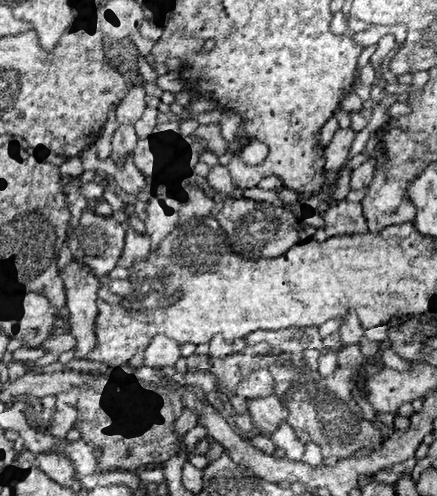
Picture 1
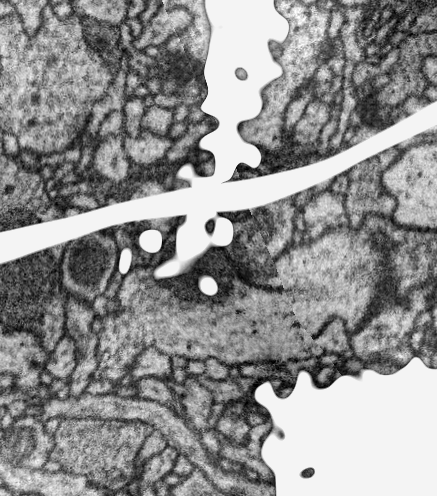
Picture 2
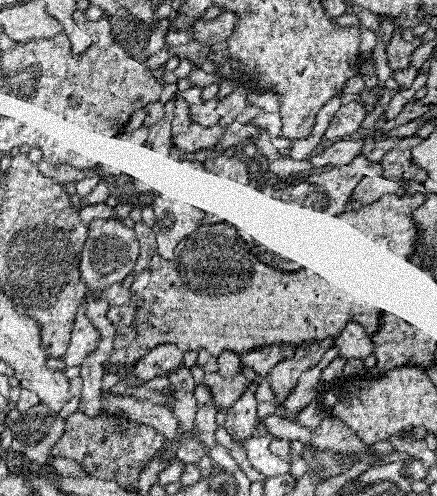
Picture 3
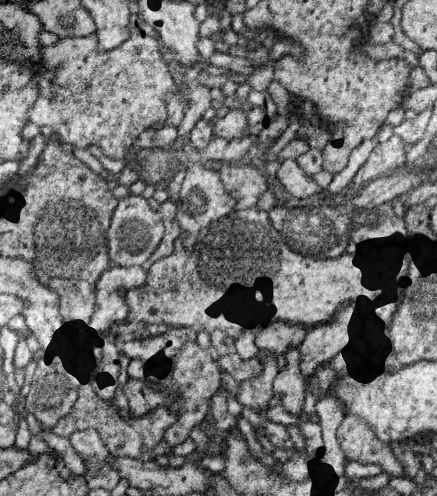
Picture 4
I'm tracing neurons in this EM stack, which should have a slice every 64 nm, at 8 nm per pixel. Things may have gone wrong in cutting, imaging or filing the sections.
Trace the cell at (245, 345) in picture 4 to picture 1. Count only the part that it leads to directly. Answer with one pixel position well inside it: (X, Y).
(218, 349)

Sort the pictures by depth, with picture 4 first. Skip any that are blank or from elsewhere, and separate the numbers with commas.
4, 3, 2, 1

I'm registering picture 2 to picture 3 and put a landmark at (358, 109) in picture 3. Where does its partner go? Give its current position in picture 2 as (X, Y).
(323, 105)

